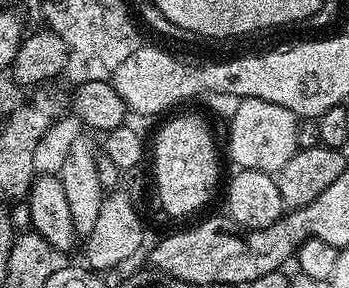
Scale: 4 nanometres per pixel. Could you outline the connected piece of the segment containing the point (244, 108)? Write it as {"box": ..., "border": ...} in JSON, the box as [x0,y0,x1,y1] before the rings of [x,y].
{"box":[227,98,300,174],"border":[[[261,98],[240,99],[231,116],[231,129],[227,132],[227,148],[236,169],[261,170],[278,174],[281,166],[293,158],[299,147],[300,117],[293,115],[277,102],[265,102]]]}

